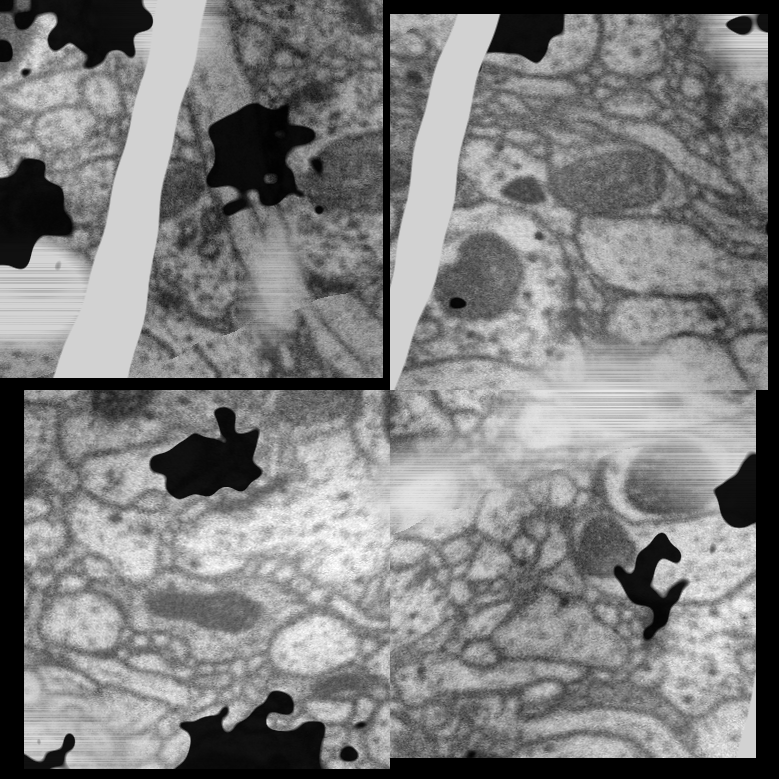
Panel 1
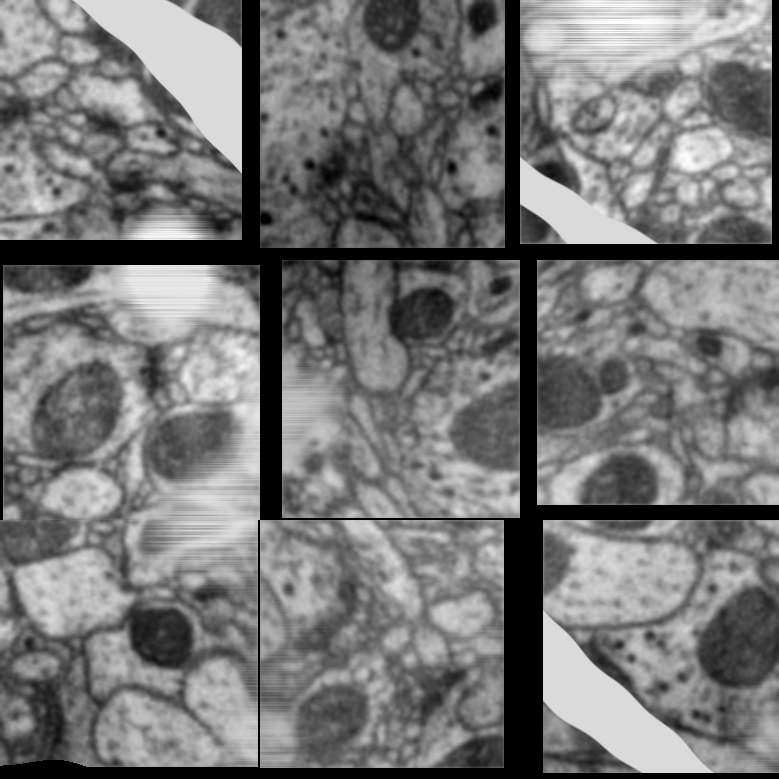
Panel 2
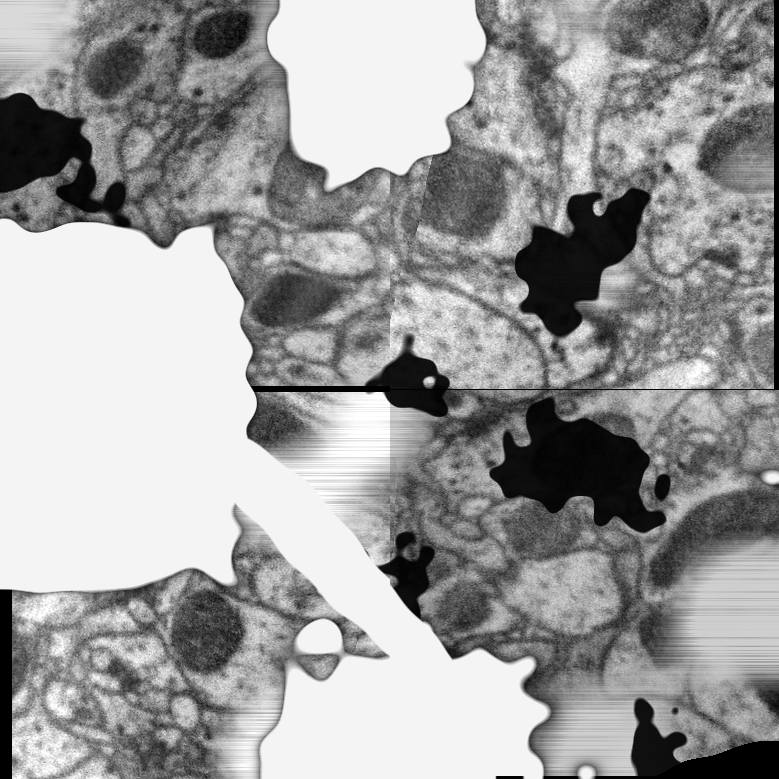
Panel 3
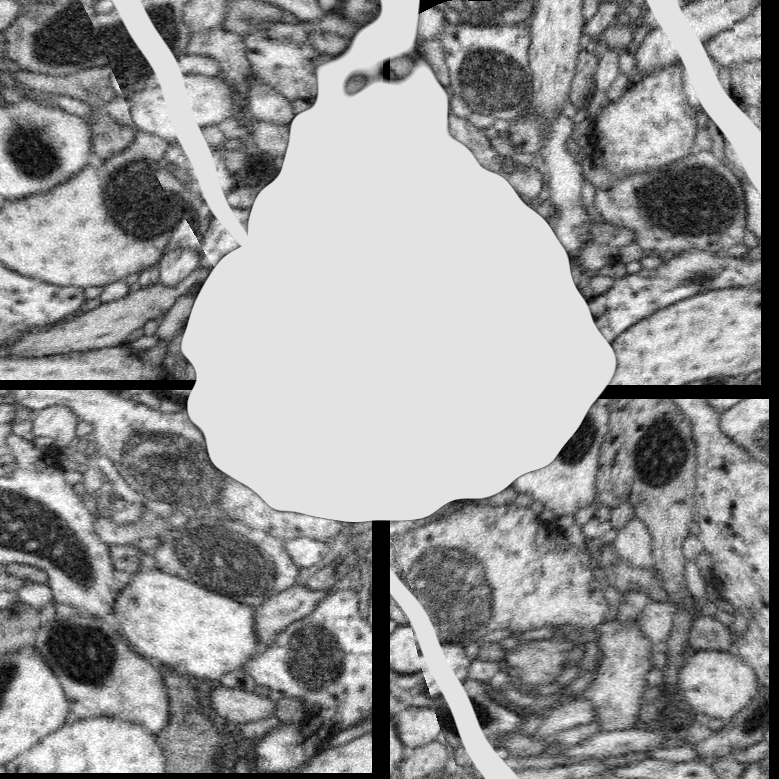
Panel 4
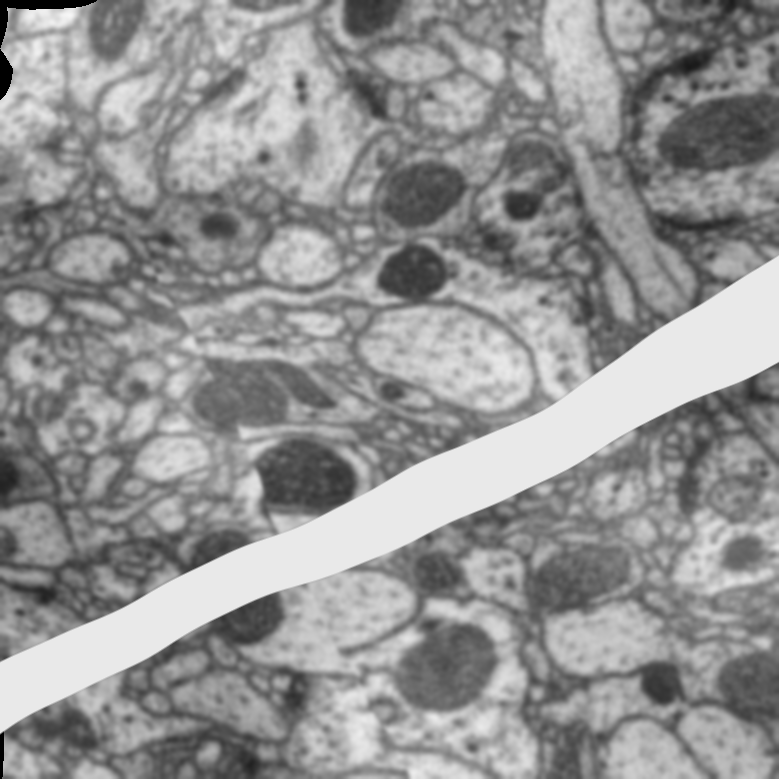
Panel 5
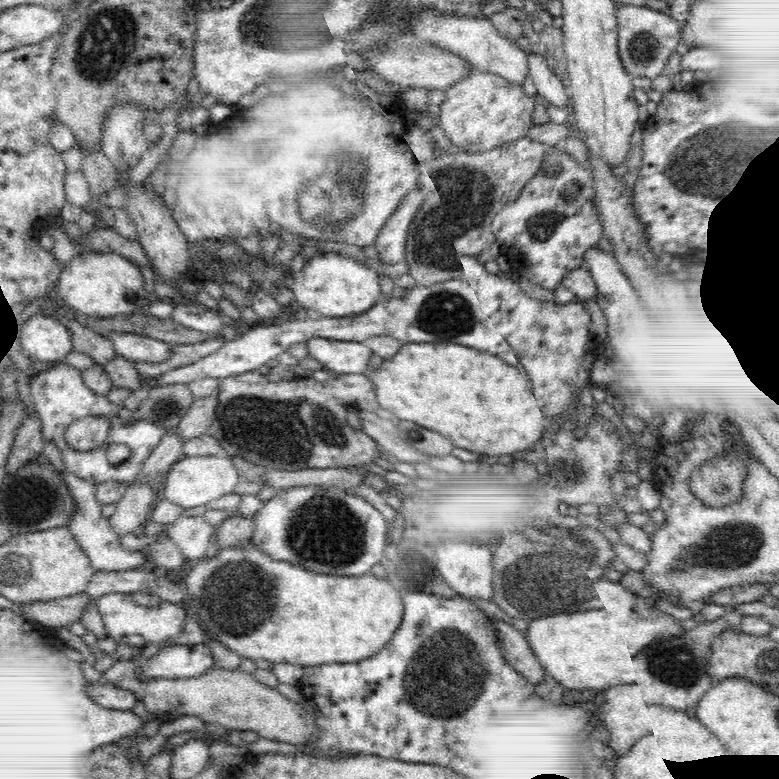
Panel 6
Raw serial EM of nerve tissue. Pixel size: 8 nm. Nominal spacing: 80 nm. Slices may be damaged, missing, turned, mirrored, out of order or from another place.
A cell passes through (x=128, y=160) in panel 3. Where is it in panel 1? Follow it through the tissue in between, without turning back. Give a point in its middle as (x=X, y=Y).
(x=116, y=477)

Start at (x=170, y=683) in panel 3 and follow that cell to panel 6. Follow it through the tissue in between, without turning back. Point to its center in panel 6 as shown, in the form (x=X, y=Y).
(x=130, y=625)

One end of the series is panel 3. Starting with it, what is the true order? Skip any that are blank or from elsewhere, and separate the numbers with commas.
3, 4, 2, 6, 5, 1

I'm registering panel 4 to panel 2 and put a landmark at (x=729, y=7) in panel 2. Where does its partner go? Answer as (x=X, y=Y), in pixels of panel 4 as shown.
(x=522, y=732)

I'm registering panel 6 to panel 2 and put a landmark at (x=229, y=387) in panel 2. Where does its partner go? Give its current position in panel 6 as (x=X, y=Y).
(x=485, y=137)

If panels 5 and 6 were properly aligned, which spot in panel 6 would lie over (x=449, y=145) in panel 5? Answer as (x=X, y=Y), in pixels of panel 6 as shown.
(x=478, y=152)

